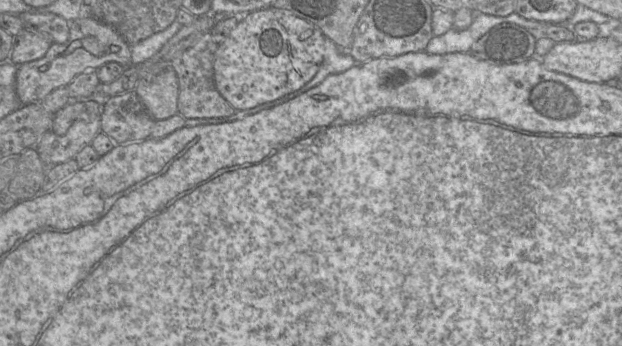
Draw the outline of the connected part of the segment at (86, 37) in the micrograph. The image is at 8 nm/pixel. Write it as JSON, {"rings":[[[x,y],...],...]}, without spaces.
{"rings":[[[84,16],[70,22],[66,43],[53,43],[43,58],[18,66],[16,94],[22,105],[40,103],[53,90],[68,86],[79,74],[98,70],[109,62],[117,62],[125,68],[132,66],[131,46],[112,26],[92,16]]]}

